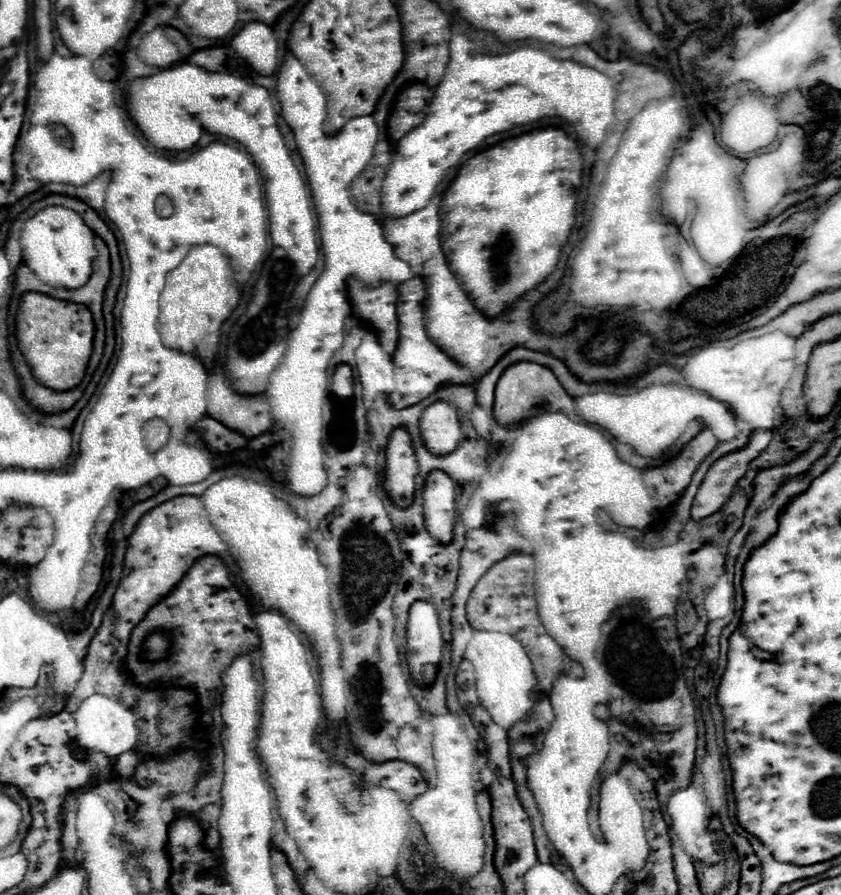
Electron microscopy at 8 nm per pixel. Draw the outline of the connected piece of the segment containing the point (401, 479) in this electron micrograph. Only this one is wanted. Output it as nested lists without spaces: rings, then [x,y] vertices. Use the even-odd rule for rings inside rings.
[[[400,427],[386,445],[386,481],[384,489],[394,505],[410,507],[414,499],[414,477],[418,473],[416,457],[408,433]]]

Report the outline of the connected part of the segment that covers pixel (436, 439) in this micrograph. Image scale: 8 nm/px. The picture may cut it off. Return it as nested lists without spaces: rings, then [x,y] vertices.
[[[436,401],[420,417],[420,435],[432,455],[448,455],[462,439],[458,413],[450,403]]]

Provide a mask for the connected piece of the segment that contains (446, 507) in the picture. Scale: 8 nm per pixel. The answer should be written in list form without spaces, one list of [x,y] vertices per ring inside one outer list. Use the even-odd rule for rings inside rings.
[[[432,471],[424,483],[424,523],[428,533],[448,545],[454,537],[454,481],[442,471]]]

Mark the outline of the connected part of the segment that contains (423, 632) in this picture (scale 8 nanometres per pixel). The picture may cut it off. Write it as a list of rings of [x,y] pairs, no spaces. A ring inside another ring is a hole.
[[[420,601],[410,607],[406,639],[408,639],[406,659],[416,685],[420,687],[432,685],[436,679],[438,663],[442,659],[444,645],[438,615],[432,603]]]

